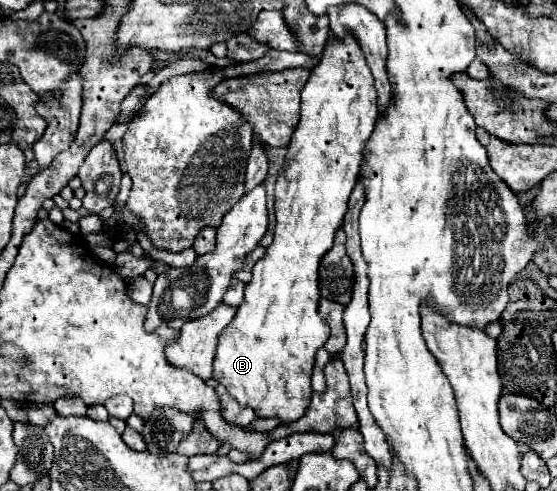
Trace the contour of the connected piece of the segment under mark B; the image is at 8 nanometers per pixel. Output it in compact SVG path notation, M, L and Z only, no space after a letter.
M333 36L333 44L325 46L319 64L311 70L311 76L301 92L301 120L287 148L283 170L275 182L277 224L273 244L255 264L253 280L245 288L245 298L239 304L231 324L219 336L213 362L213 378L223 384L239 404L251 406L259 418L279 418L287 424L299 420L309 406L309 396L313 394L311 370L315 364L315 354L329 338L329 326L317 312L317 270L323 254L333 246L335 230L343 224L349 194L357 184L363 162L363 146L375 128L377 116L379 108L373 76L365 64L361 48L357 48L357 40L353 40L353 36L337 40Z

